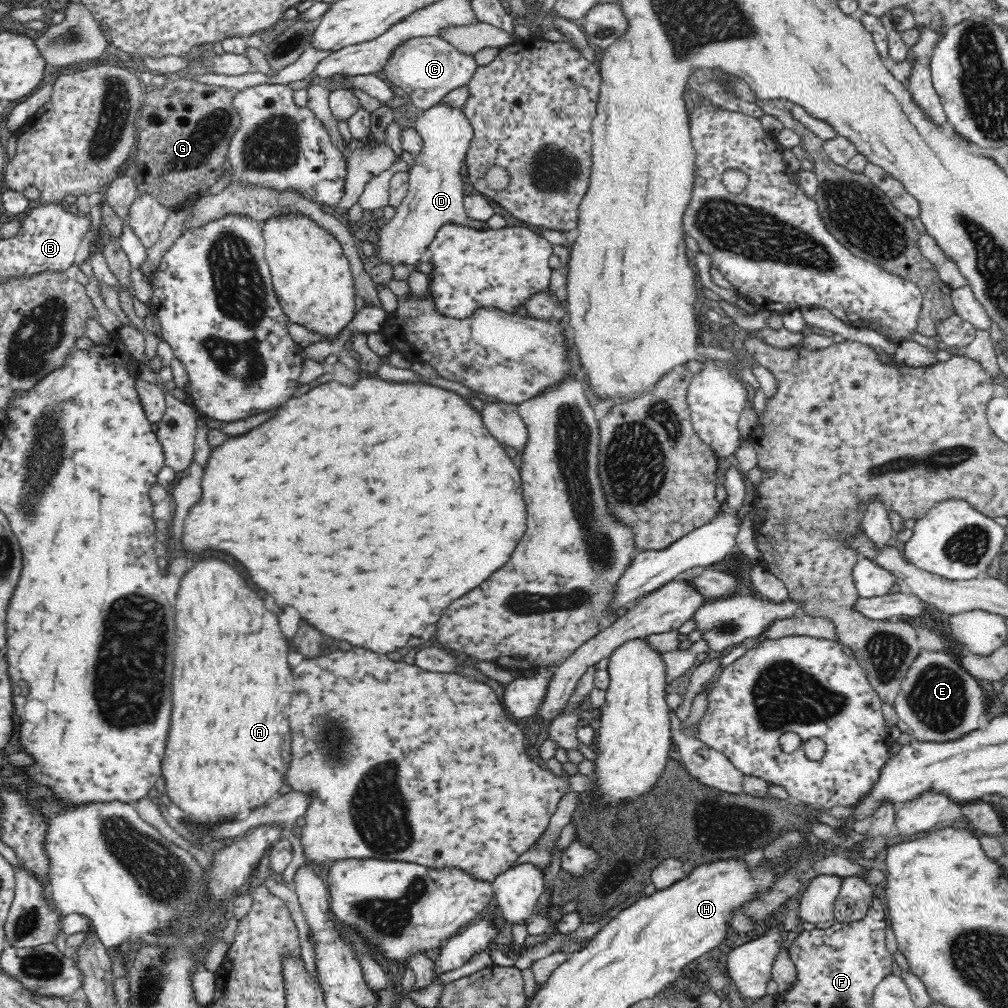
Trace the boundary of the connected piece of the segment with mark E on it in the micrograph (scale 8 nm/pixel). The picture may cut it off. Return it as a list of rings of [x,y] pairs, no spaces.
[[[921,650],[914,664],[908,668],[892,705],[899,720],[912,730],[912,738],[916,742],[944,743],[958,741],[964,734],[978,728],[980,716],[986,711],[985,700],[978,680],[962,667],[955,654],[948,650]]]

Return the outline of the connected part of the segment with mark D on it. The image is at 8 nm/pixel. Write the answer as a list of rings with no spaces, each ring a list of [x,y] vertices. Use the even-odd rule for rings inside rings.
[[[440,102],[431,106],[428,110],[421,111],[416,115],[412,126],[422,136],[422,150],[414,157],[414,164],[409,168],[409,187],[402,202],[395,207],[395,214],[384,224],[379,231],[378,258],[381,262],[388,262],[393,267],[398,264],[406,264],[409,267],[418,263],[423,252],[429,248],[436,231],[444,223],[455,222],[475,230],[486,230],[487,221],[472,220],[468,218],[463,207],[462,193],[464,190],[464,180],[462,180],[462,166],[465,165],[468,148],[473,144],[474,127],[470,119],[466,117],[463,107],[454,106],[448,102]]]

